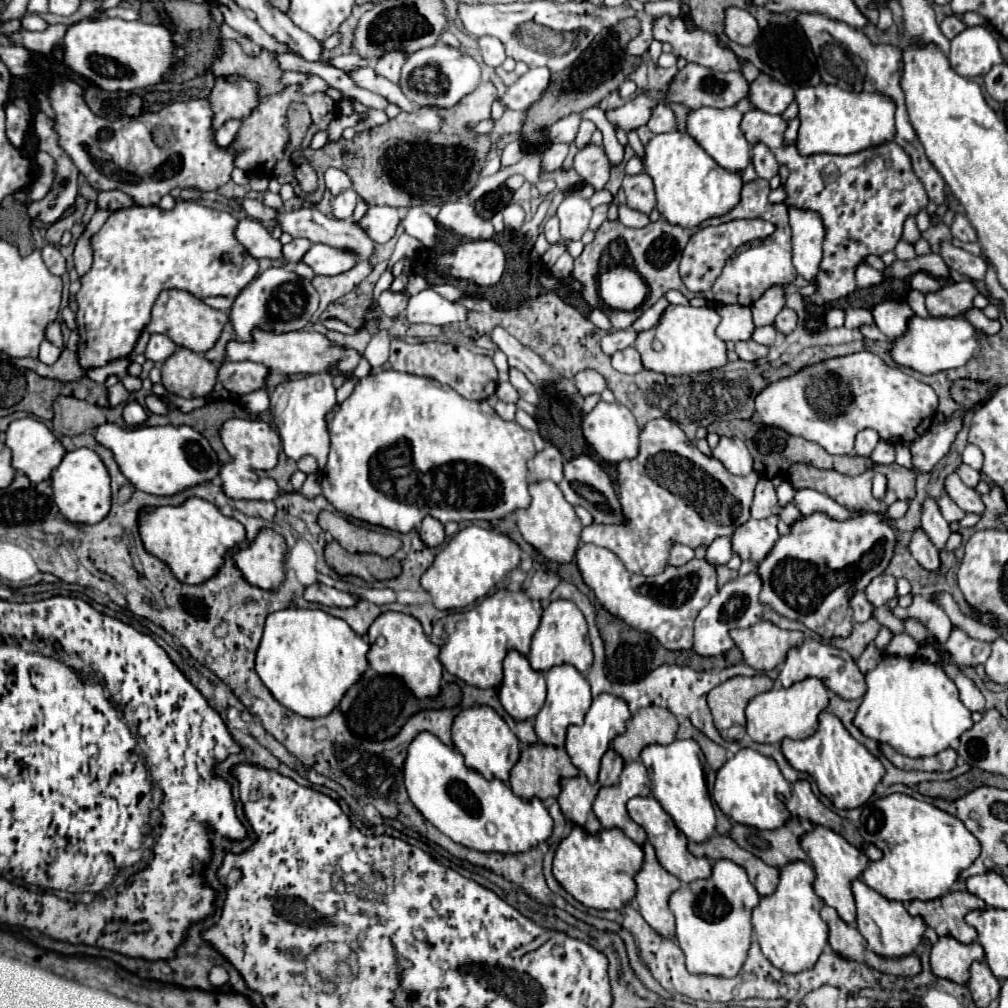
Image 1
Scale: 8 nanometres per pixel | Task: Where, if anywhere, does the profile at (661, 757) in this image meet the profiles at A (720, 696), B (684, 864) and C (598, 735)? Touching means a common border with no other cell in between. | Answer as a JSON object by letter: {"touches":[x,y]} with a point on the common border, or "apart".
{"A":"apart","B":{"touches":[670,816]},"C":"apart"}

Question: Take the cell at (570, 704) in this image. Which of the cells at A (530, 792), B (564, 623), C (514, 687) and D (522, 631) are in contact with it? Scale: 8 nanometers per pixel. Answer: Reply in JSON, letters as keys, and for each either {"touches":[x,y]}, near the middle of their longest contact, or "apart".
{"A":{"touches":[550,746]},"B":{"touches":[567,663]},"C":{"touches":[545,696]},"D":"apart"}

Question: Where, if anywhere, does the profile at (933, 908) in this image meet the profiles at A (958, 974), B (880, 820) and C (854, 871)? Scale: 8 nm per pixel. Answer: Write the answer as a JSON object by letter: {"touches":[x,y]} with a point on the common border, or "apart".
{"A":{"touches":[957,939]},"B":{"touches":[929,900]},"C":"apart"}

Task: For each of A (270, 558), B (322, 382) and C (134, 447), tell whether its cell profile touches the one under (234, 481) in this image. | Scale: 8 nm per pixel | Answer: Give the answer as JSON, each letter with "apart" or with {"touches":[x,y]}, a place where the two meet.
{"A":"apart","B":{"touches":[279,436]},"C":{"touches":[218,471]}}

